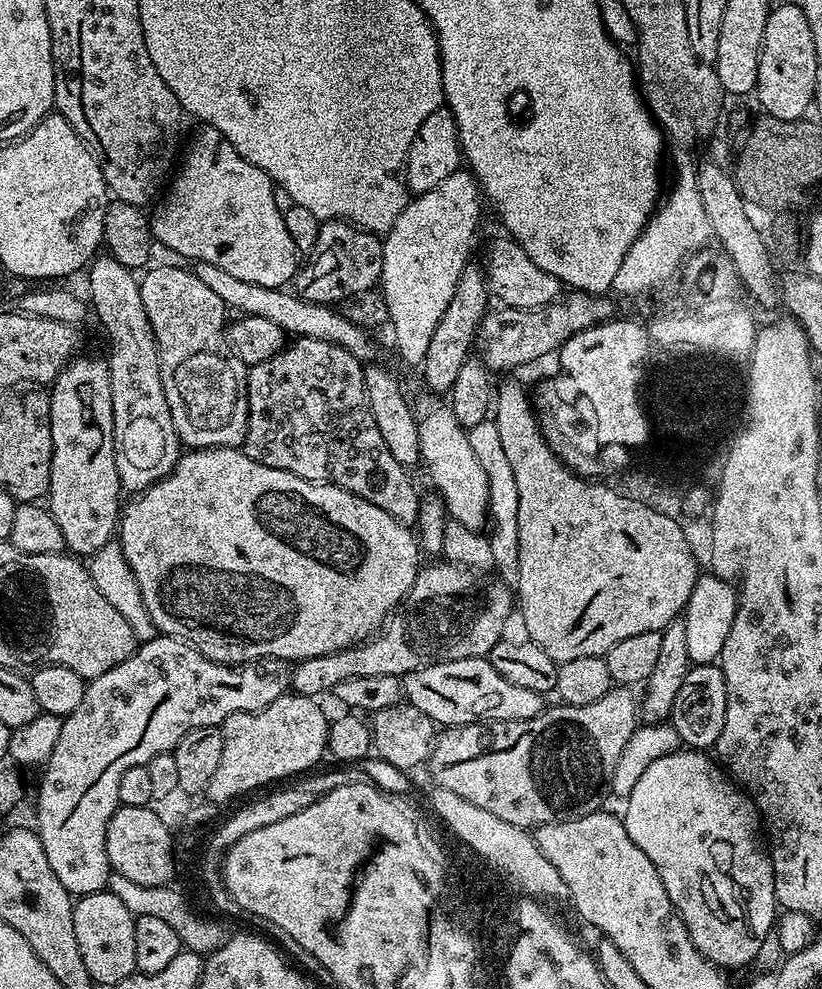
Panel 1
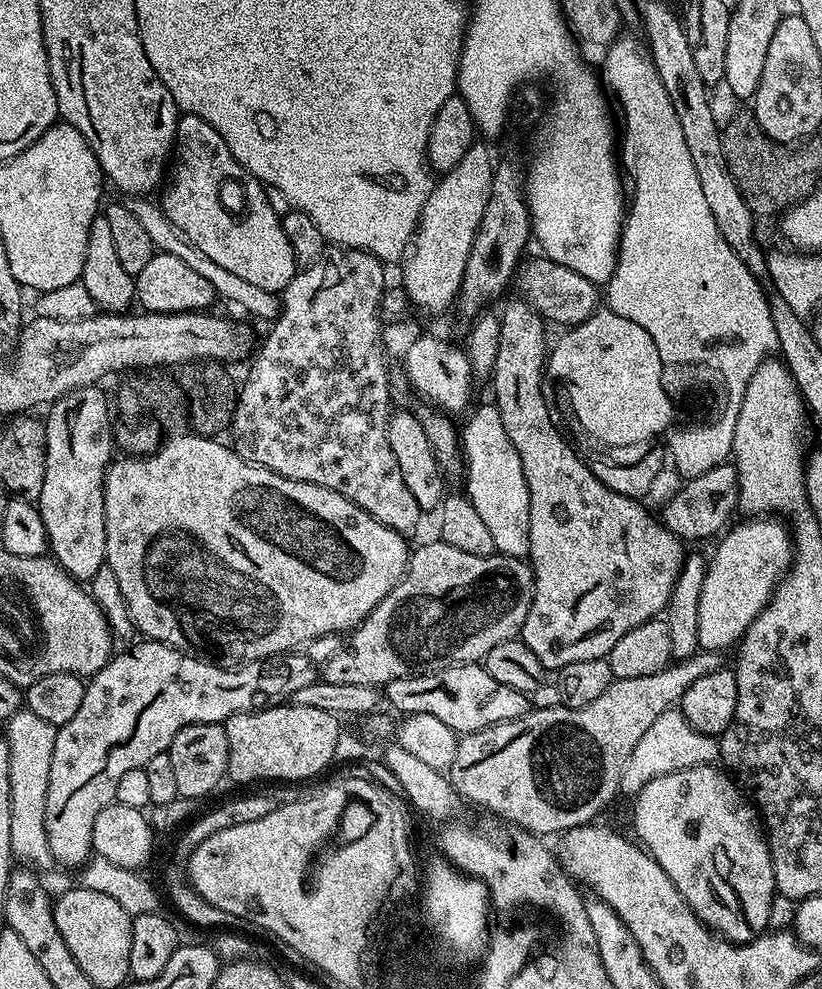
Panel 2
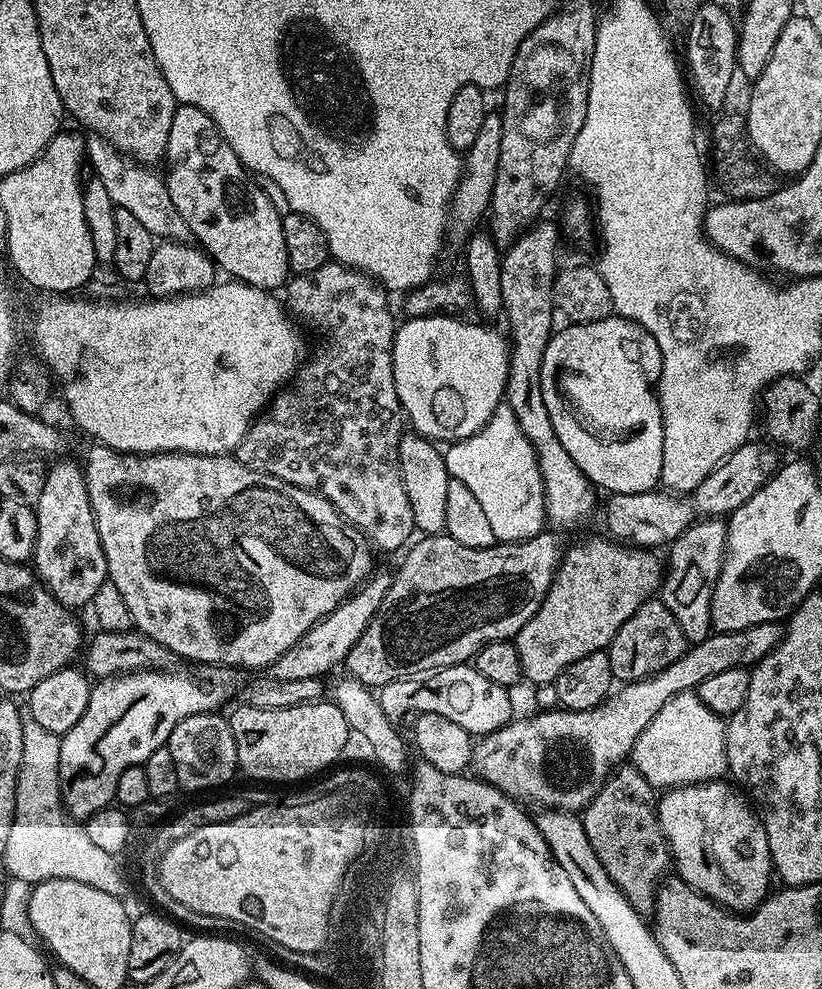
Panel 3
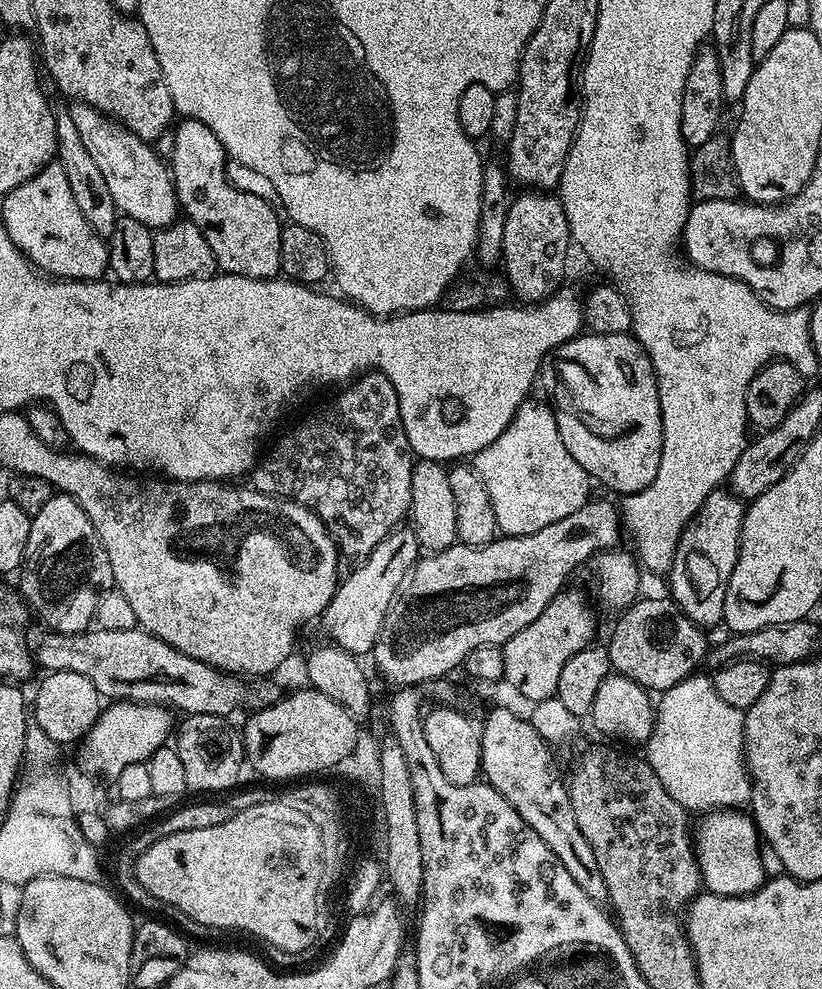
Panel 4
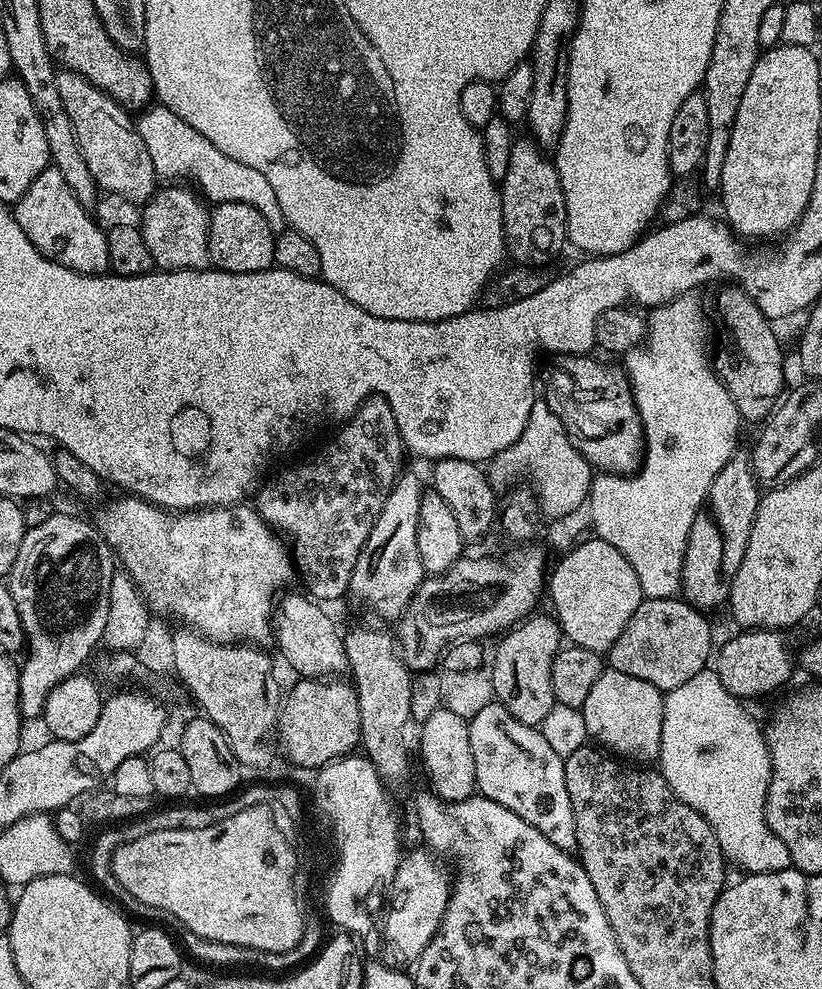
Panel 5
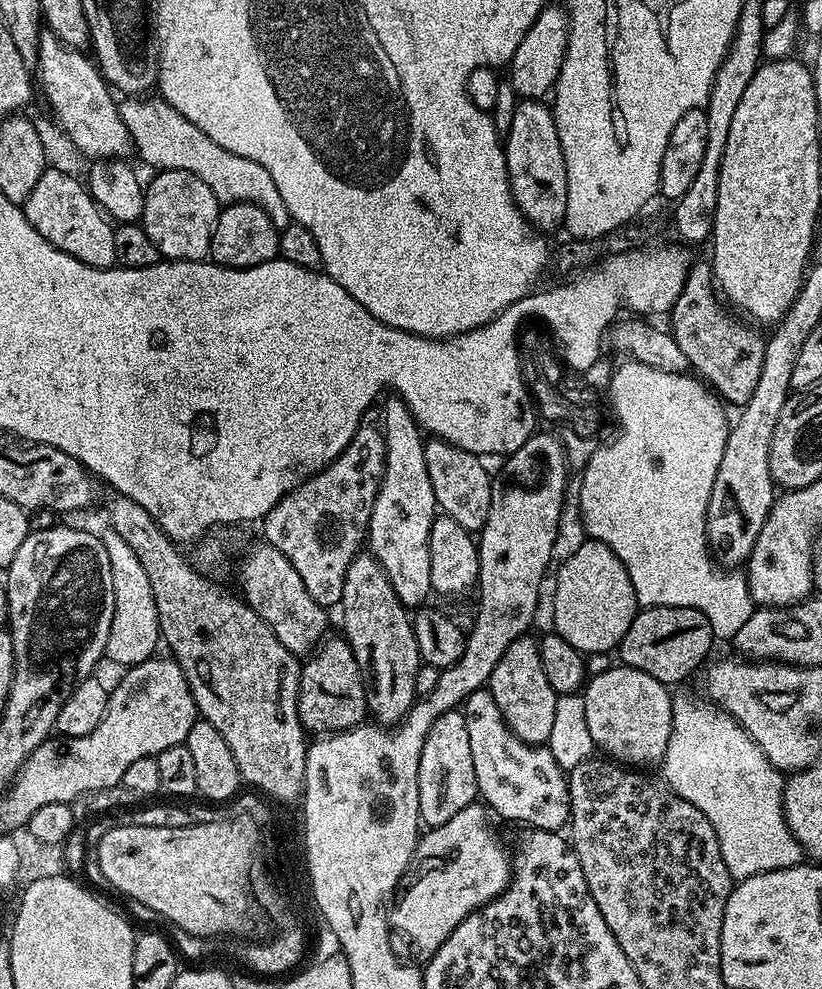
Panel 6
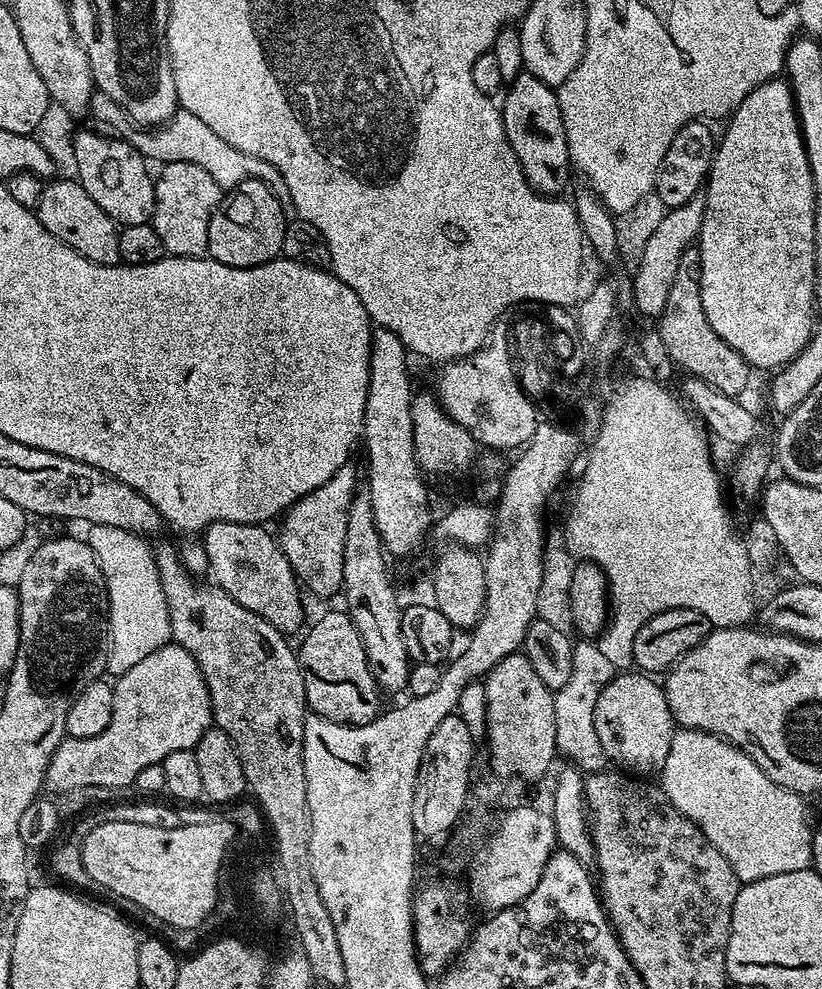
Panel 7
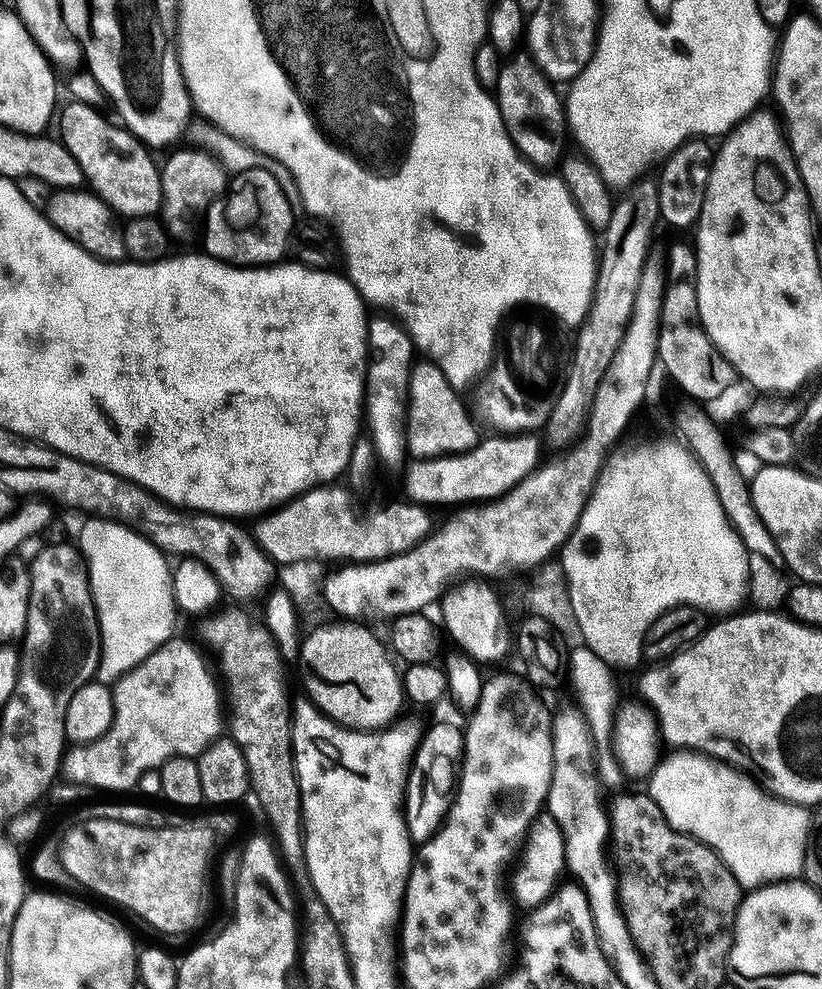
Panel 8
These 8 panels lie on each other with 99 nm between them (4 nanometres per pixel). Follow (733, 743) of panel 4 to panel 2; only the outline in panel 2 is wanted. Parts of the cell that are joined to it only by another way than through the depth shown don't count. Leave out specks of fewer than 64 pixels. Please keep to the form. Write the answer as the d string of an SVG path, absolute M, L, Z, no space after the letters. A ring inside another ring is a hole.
M679 707L667 708L665 712L658 714L658 719L651 724L650 730L642 734L638 746L630 750L630 758L626 758L626 766L622 766L620 792L635 794L642 786L646 786L646 782L662 774L686 770L699 764L715 765L719 754L720 745L717 737L707 736L694 730L694 726L690 726L690 722L686 722L686 718L680 713Z

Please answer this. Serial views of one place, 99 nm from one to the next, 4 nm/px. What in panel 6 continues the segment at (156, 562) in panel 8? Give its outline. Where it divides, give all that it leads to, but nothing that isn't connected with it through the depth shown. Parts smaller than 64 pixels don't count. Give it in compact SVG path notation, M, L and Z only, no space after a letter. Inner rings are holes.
M105 531L102 539L106 554L110 554L110 574L114 578L114 622L110 626L110 638L106 642L105 657L116 664L131 666L153 659L157 655L156 643L161 643L158 606L154 602L154 590L150 590L150 578L138 562L138 554L126 546L116 532Z

